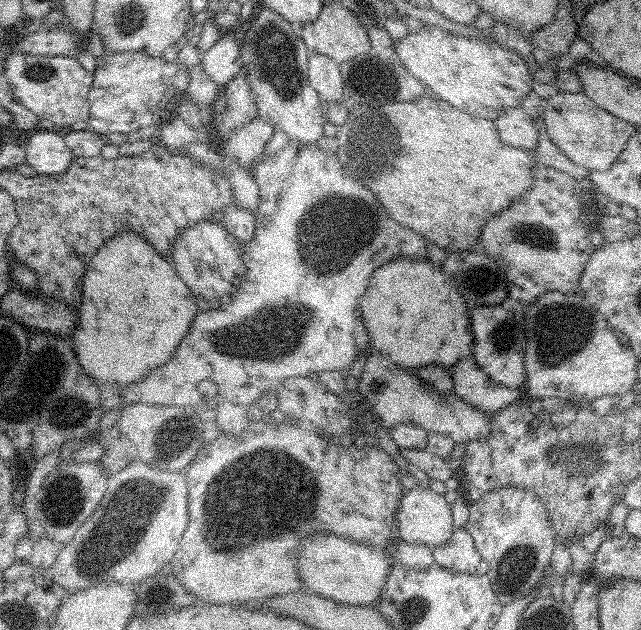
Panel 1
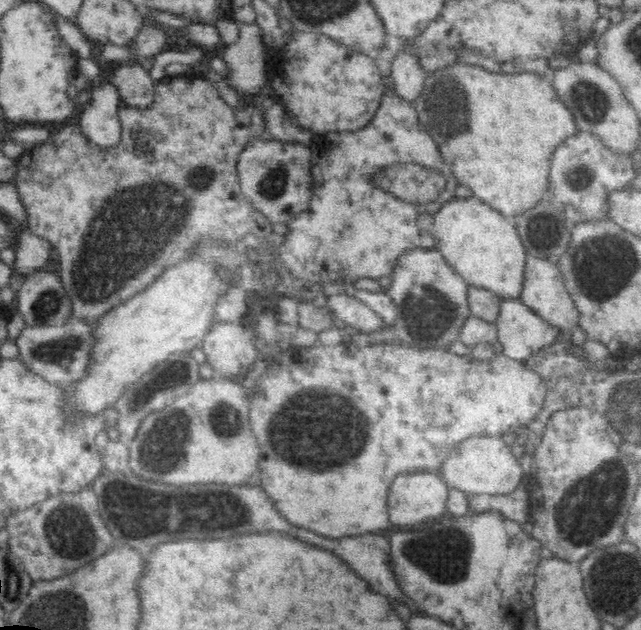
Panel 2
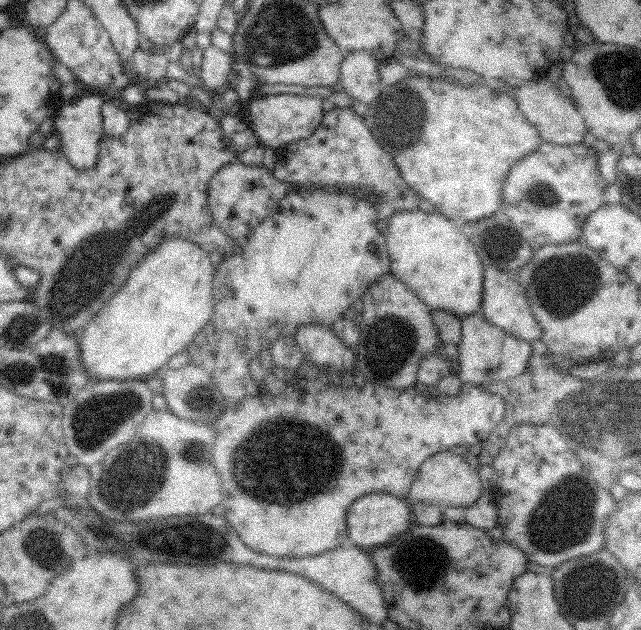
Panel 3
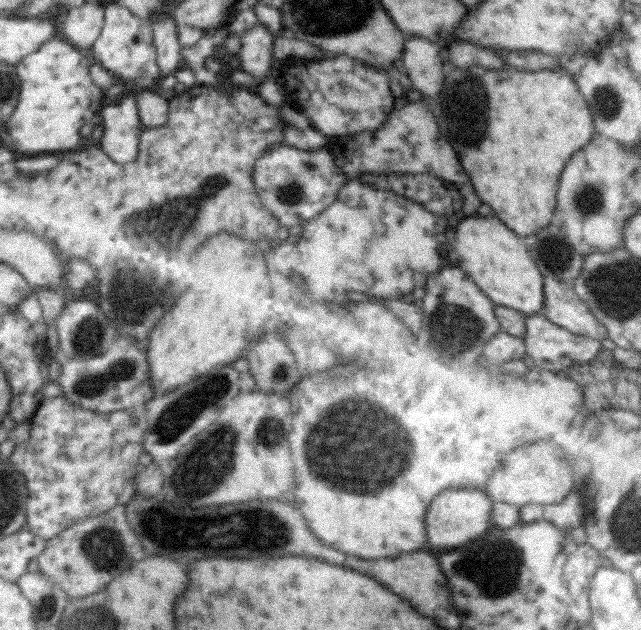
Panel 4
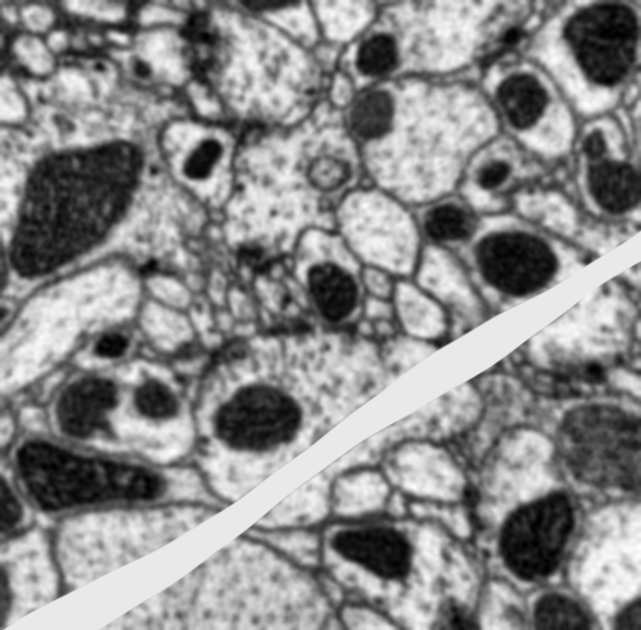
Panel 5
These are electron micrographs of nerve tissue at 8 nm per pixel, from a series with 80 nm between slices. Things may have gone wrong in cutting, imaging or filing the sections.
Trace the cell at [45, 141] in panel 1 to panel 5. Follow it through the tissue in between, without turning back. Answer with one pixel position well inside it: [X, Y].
[4, 102]

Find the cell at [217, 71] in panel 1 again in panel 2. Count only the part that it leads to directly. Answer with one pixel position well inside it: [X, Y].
[247, 60]

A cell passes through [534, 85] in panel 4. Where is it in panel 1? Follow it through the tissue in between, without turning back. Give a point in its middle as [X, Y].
[437, 163]

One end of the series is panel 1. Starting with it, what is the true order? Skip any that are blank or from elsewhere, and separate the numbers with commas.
1, 3, 4, 2, 5

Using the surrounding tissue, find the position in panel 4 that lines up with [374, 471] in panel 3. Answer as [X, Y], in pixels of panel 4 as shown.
[448, 462]

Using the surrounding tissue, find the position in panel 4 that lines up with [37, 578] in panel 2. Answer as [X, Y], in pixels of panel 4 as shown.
[73, 594]

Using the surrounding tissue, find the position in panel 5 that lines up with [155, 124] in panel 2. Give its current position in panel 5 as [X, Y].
[60, 95]

